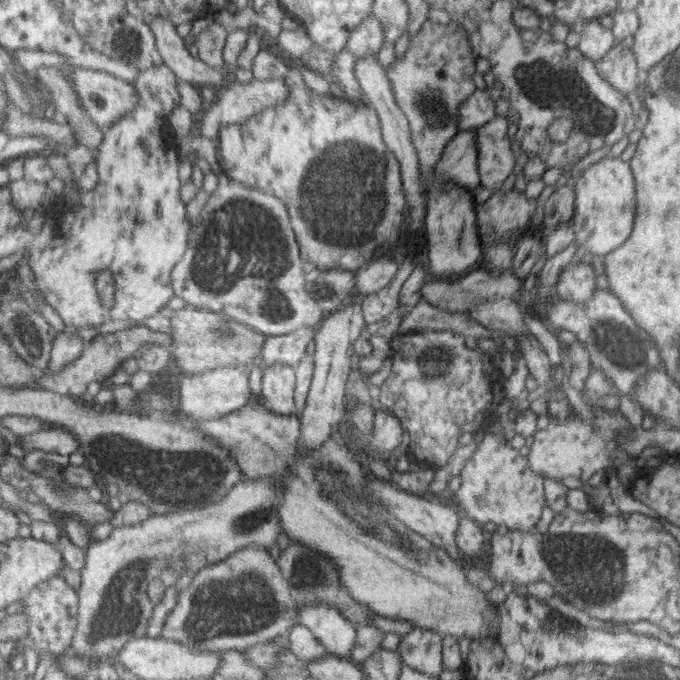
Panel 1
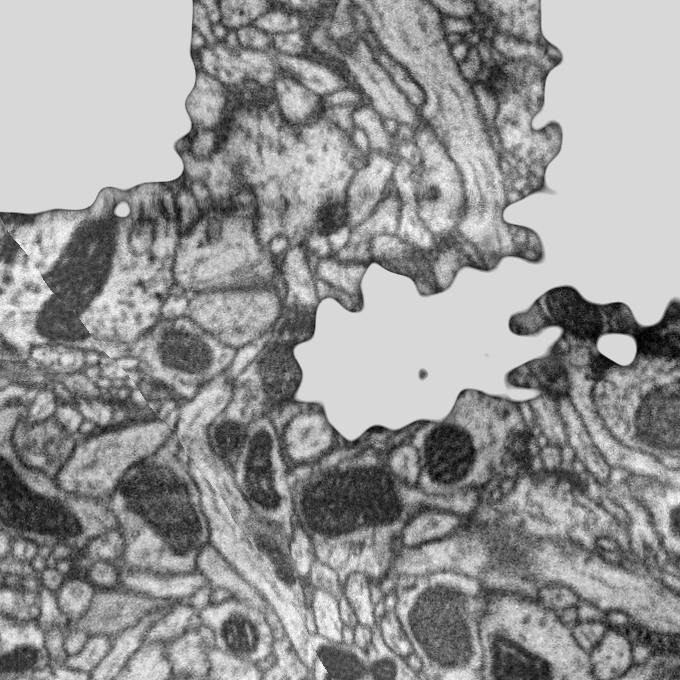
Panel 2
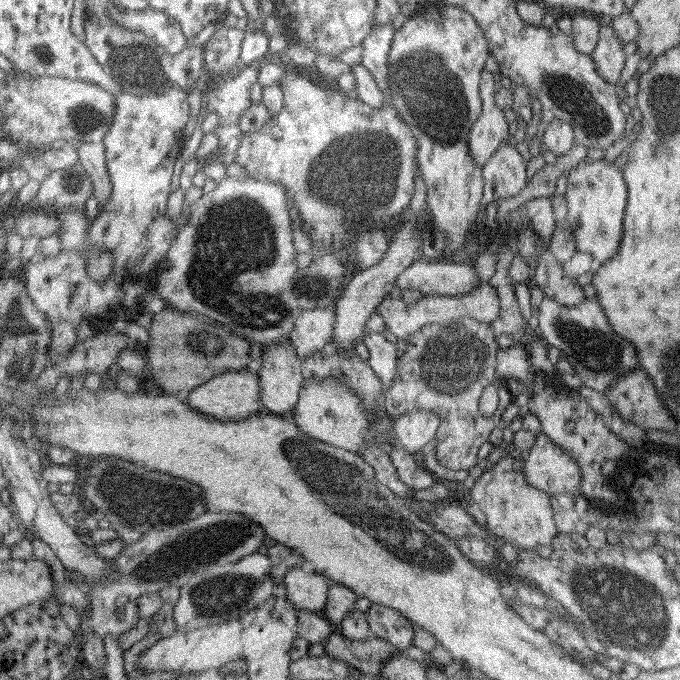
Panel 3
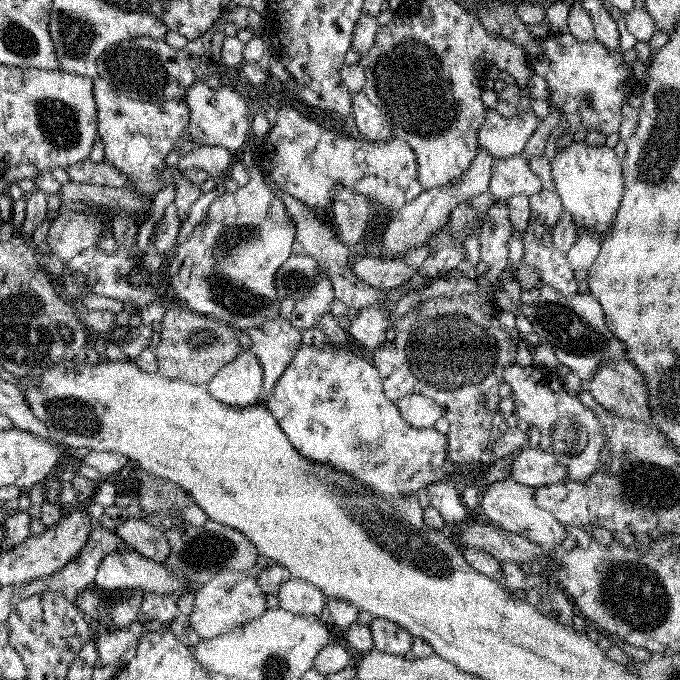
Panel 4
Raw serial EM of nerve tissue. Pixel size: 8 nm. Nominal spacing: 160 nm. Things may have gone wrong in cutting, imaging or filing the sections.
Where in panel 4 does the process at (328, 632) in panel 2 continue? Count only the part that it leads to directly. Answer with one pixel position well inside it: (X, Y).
(298, 597)

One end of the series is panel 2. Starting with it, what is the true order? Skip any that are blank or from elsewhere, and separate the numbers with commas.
2, 1, 3, 4

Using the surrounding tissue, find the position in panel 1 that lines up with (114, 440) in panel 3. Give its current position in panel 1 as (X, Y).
(134, 418)

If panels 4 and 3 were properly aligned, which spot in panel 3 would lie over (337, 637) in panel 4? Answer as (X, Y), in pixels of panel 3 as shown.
(330, 618)

